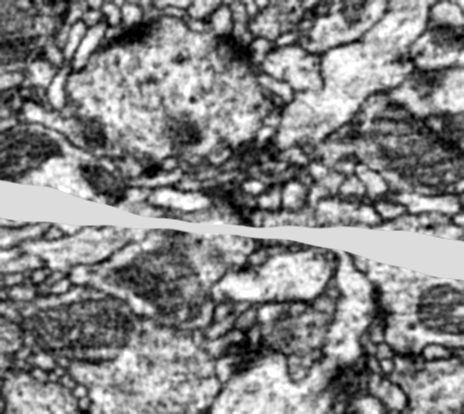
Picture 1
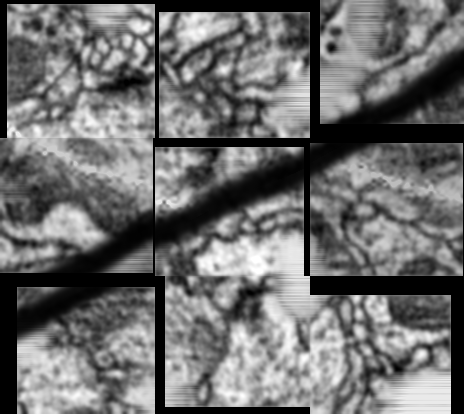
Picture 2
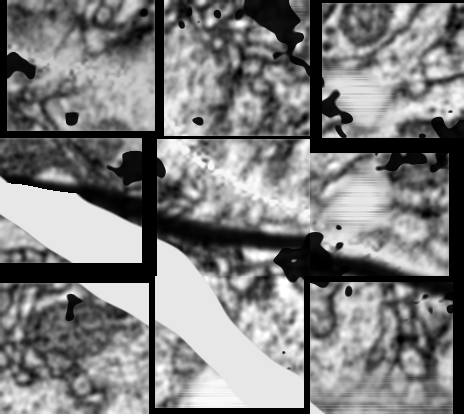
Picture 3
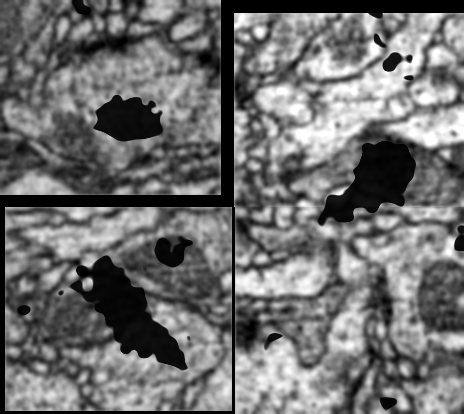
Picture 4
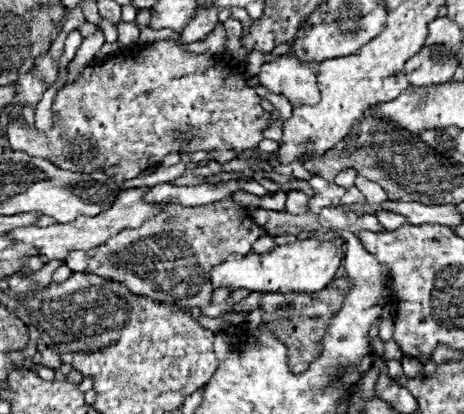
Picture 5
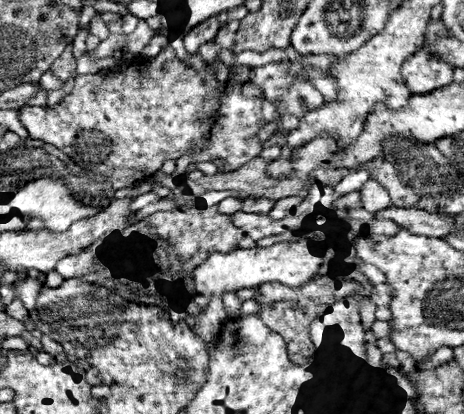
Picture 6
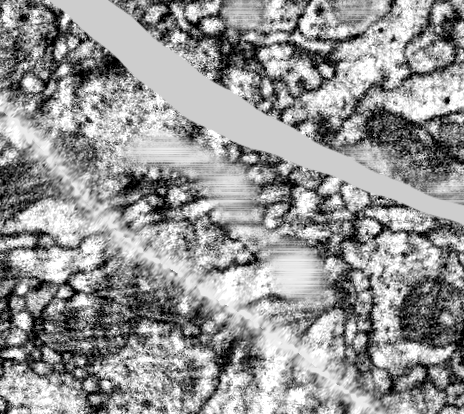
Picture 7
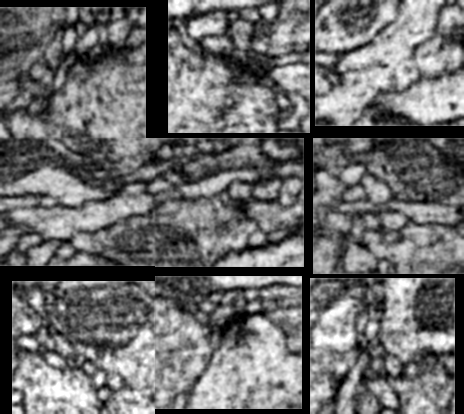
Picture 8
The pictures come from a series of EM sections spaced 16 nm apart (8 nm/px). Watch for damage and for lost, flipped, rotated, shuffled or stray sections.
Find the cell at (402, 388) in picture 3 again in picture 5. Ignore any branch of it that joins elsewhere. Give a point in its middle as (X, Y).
(378, 412)

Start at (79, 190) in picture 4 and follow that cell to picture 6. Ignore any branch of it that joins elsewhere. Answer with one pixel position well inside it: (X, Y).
(30, 175)

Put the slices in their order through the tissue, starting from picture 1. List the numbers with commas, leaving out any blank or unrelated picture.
1, 5, 4, 8, 7, 6, 2, 3

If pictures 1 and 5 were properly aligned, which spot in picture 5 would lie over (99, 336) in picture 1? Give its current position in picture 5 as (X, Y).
(101, 323)

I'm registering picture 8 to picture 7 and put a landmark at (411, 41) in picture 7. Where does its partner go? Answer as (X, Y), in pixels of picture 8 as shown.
(419, 45)

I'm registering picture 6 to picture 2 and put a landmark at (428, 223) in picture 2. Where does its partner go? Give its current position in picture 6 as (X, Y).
(456, 237)

